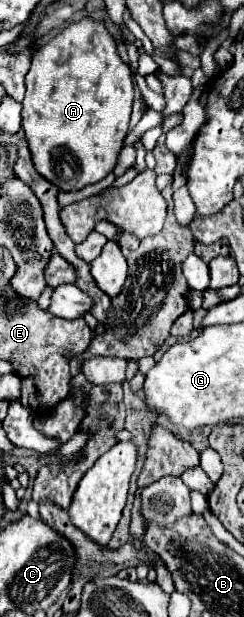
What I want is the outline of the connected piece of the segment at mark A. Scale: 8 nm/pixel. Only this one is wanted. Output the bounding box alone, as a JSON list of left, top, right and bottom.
[21,17,133,191]

